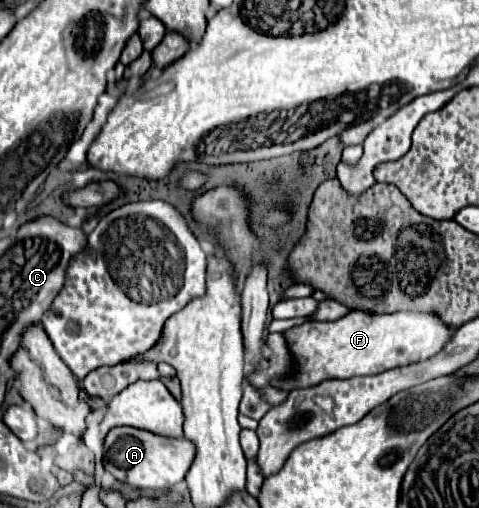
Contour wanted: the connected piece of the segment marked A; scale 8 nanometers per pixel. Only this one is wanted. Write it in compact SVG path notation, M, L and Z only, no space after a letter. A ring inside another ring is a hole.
M115 427L105 437L105 471L109 471L117 481L127 483L137 489L155 489L155 491L167 491L175 483L181 483L185 479L185 473L189 471L195 455L193 443L171 437L161 437L143 429L135 427Z

